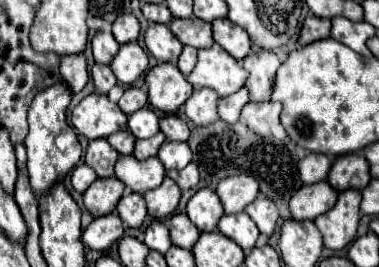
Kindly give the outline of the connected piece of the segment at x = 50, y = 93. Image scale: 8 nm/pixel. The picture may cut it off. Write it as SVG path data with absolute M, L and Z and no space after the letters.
M59 81L57 85L51 85L49 89L43 89L37 93L29 107L29 135L25 137L27 147L27 169L29 169L29 181L39 197L45 193L55 181L65 177L81 159L81 145L77 141L75 131L67 125L67 105L71 101L69 87Z

